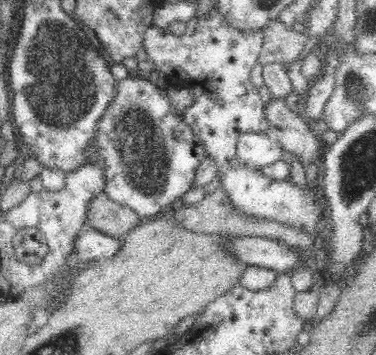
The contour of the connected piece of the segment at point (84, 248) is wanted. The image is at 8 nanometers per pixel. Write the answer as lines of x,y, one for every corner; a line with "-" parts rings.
83,227
75,239
74,253
81,264
89,260
112,259
122,247
122,239
106,235
96,228

